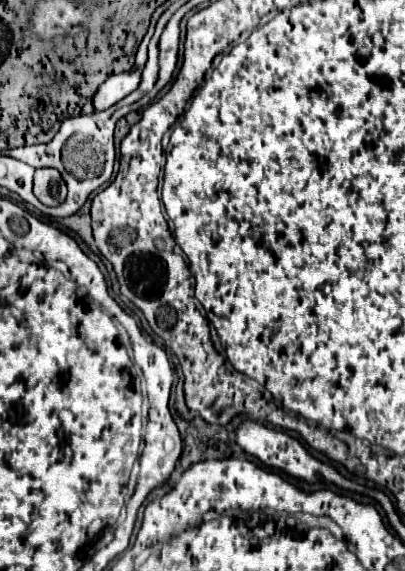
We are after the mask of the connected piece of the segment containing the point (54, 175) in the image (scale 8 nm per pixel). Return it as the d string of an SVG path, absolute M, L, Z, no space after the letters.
M36 169L34 195L48 207L56 207L66 199L66 183L56 169Z

